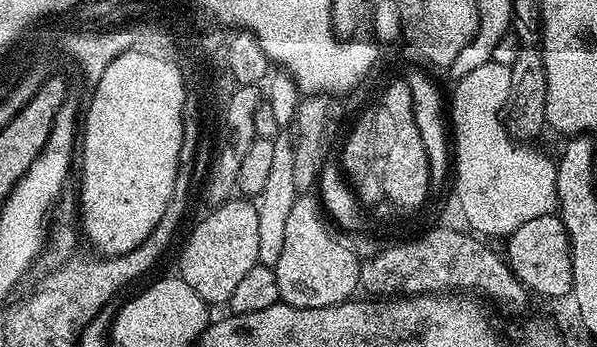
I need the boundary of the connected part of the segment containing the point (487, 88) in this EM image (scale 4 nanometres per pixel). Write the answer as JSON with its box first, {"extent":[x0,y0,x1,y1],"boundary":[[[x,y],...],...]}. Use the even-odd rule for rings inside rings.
{"extent":[449,61,558,238],"boundary":[[[489,61],[479,66],[476,70],[471,70],[461,80],[456,81],[454,85],[453,98],[449,100],[449,122],[451,125],[451,132],[453,135],[453,178],[459,182],[459,194],[463,200],[463,209],[465,217],[467,218],[468,227],[478,235],[490,238],[489,236],[501,236],[507,238],[515,230],[519,229],[526,222],[531,222],[534,218],[552,215],[558,209],[558,188],[557,188],[557,167],[556,163],[549,160],[543,153],[531,148],[532,145],[516,142],[510,136],[505,128],[503,121],[503,113],[506,104],[506,98],[509,97],[510,92],[510,68],[509,65],[499,63],[497,61]]]}

